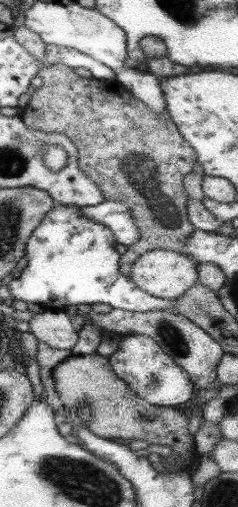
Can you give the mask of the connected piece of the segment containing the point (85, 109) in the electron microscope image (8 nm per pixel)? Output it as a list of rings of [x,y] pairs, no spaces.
[[[53,64],[39,69],[36,75],[41,78],[42,85],[30,91],[30,99],[22,109],[25,115],[21,116],[21,120],[27,129],[67,136],[77,149],[77,167],[101,190],[103,200],[125,203],[135,227],[139,229],[139,240],[127,246],[126,251],[120,254],[118,270],[122,276],[129,275],[139,255],[155,249],[183,253],[193,262],[193,258],[185,252],[185,239],[195,228],[187,219],[183,177],[193,170],[197,158],[195,150],[179,134],[167,110],[155,114],[114,81],[80,78],[72,69],[65,64]]]

